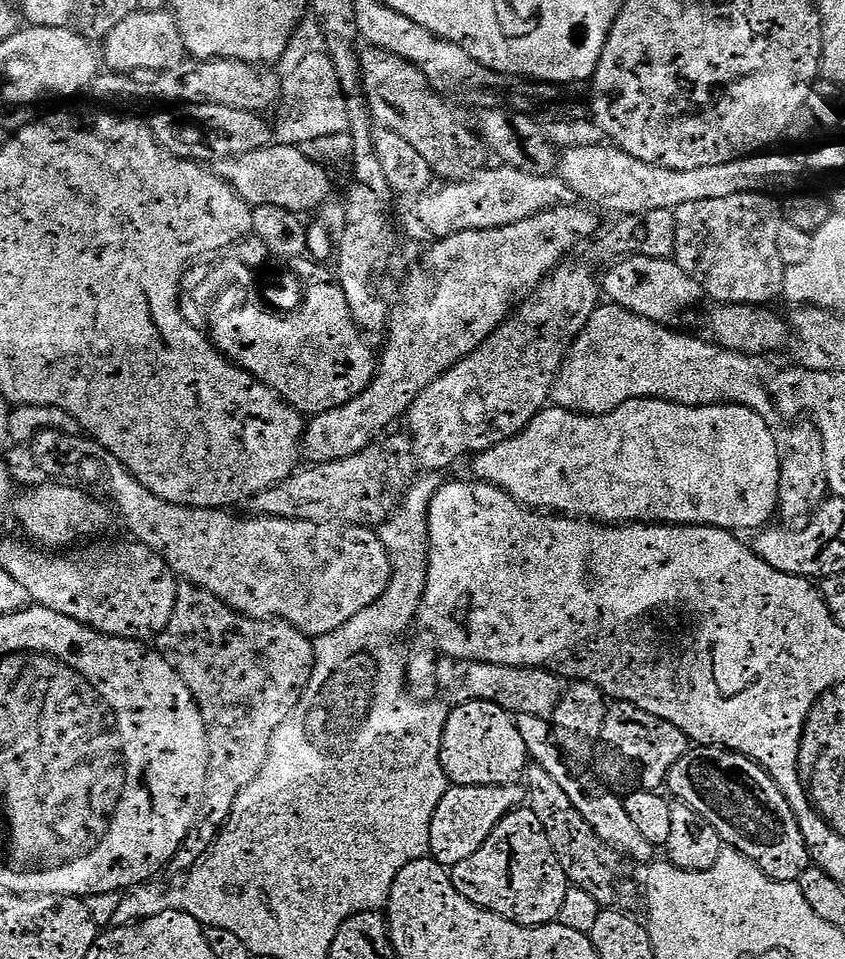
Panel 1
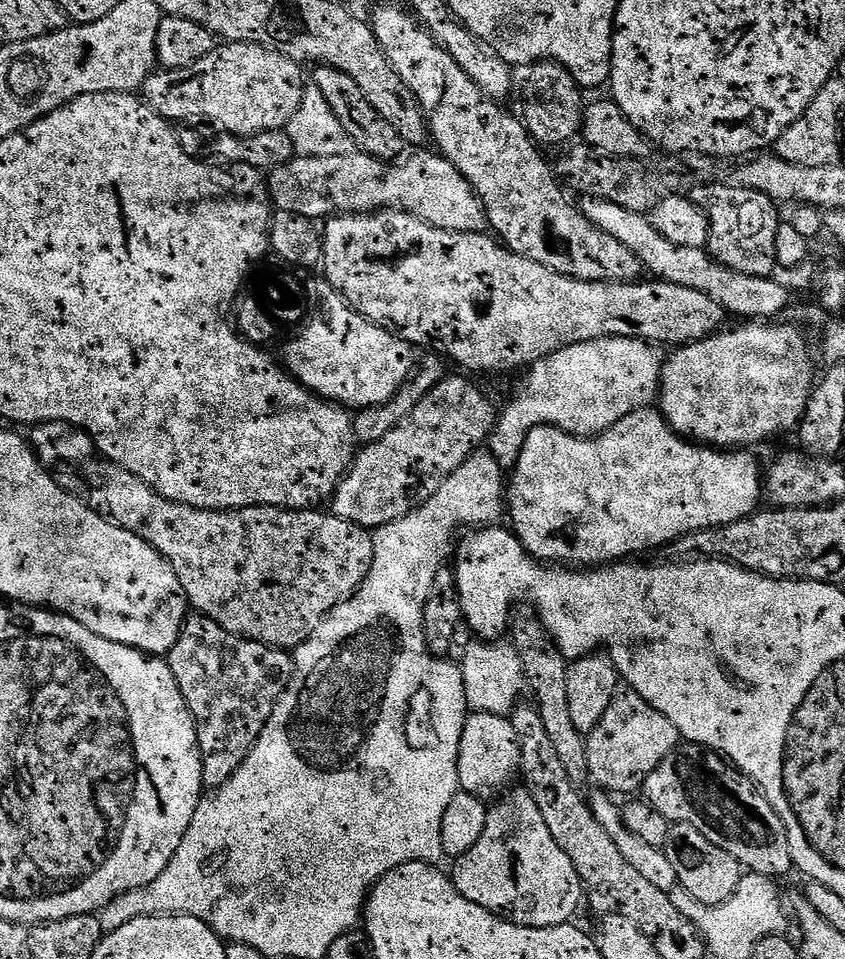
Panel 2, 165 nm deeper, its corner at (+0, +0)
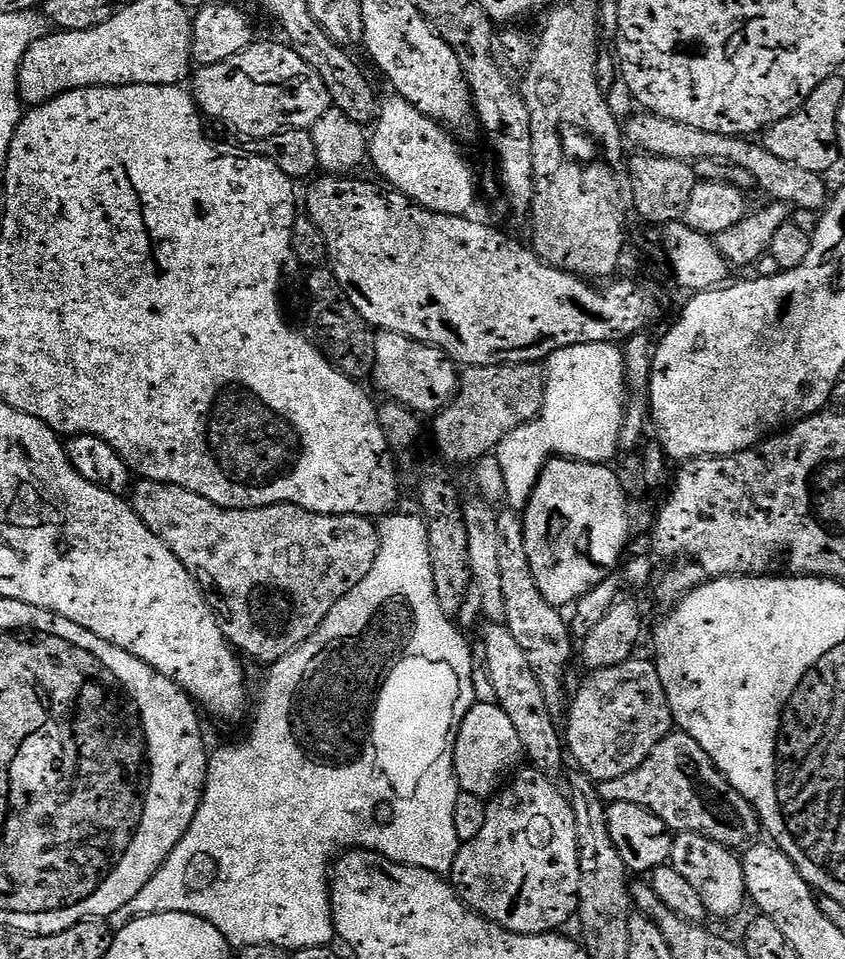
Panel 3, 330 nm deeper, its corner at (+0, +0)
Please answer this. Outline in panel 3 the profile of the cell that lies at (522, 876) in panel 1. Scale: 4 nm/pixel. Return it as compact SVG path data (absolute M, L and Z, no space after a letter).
M531 766L525 768L525 772L517 771L515 775L511 777L511 780L513 779L512 784L505 783L503 787L487 801L484 809L482 830L478 830L478 838L461 843L460 851L456 853L456 857L454 858L454 866L450 873L450 883L456 895L464 901L465 905L467 905L475 915L491 922L493 925L499 926L503 931L515 932L517 936L542 936L563 929L560 927L562 927L568 919L572 920L573 917L577 915L577 908L579 906L578 838L576 837L575 814L572 812L569 797L565 795L565 793L563 796L558 789L551 788L551 786L544 781L547 780L545 773L537 772L536 769Z

